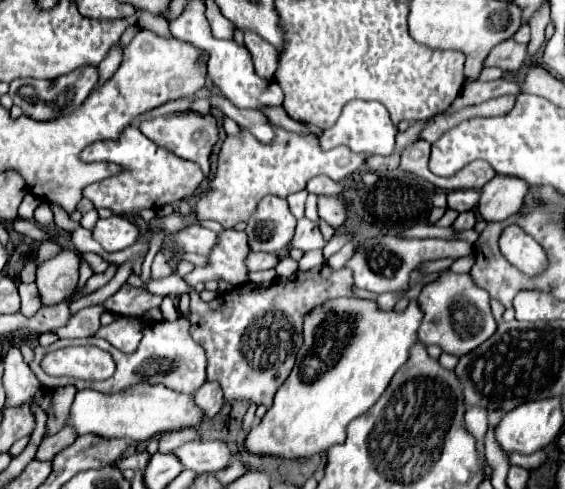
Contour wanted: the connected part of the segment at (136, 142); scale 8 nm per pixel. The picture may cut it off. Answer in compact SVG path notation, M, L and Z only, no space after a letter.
M128 126L118 140L102 140L94 142L84 152L80 152L80 160L84 162L116 162L124 166L124 172L112 178L106 178L102 182L94 182L84 188L84 196L92 200L96 208L108 208L116 216L136 218L140 210L144 208L162 208L166 204L176 204L196 192L200 182L204 180L204 174L200 166L194 162L182 160L174 156L172 152L156 146L152 140L148 140L138 126Z

